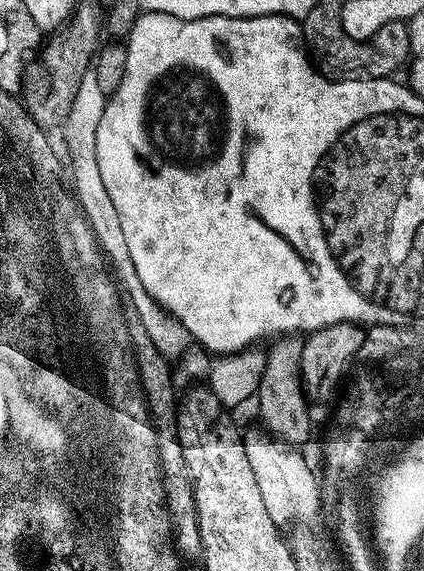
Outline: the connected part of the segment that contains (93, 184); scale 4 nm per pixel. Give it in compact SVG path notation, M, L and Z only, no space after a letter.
M83 80L78 83L78 91L76 92L76 96L72 100L72 108L68 112L68 116L66 117L66 121L64 123L64 131L66 130L66 154L67 154L67 155L65 154L65 157L68 159L68 174L69 177L70 174L72 177L74 177L74 186L72 182L72 193L74 197L78 199L78 207L80 207L80 209L82 209L82 211L84 212L84 216L88 220L88 224L90 225L90 227L92 228L92 232L96 236L98 245L101 246L103 255L107 263L109 263L109 265L112 267L113 273L116 275L117 281L120 283L121 289L124 291L125 297L128 299L128 302L129 302L128 297L130 297L130 302L132 305L134 305L134 312L138 316L138 322L140 325L142 325L143 332L146 333L143 335L145 335L145 337L150 341L150 343L152 343L155 346L156 349L166 350L166 358L167 358L168 355L170 354L178 354L178 350L189 350L190 347L192 346L192 339L187 330L185 330L183 326L179 326L177 321L175 321L175 319L171 317L171 315L167 314L165 309L163 309L163 307L159 306L158 301L155 300L154 297L150 295L150 293L148 293L148 291L146 291L146 289L144 288L144 284L140 284L140 276L136 276L136 264L132 264L132 256L128 252L128 240L124 240L124 228L120 224L120 216L116 213L116 204L112 204L112 196L108 196L108 188L104 188L104 180L100 180L100 167L98 165L98 161L96 161L96 128L99 127L100 125L100 116L102 115L102 113L104 112L104 108L106 107L107 97L108 96L99 89L98 83L94 82L93 80Z

